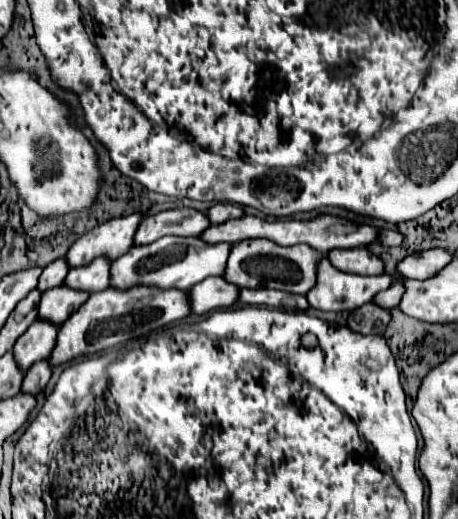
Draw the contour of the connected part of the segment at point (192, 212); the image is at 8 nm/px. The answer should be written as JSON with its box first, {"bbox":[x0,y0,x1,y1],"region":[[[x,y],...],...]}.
{"bbox":[134,209,210,245],"region":[[[168,209],[146,217],[138,231],[134,245],[148,245],[164,235],[202,235],[210,227],[208,217],[196,209]]]}

